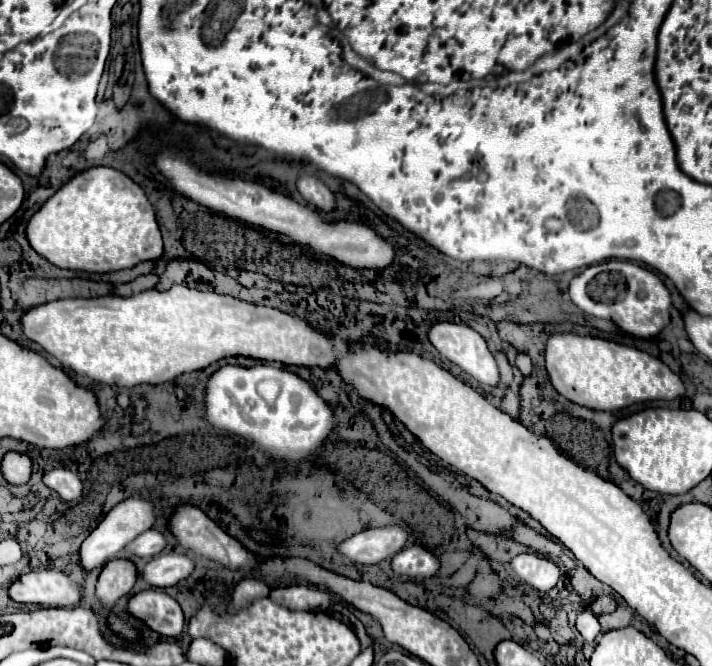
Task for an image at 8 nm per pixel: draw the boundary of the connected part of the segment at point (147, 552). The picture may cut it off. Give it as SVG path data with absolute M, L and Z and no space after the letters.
M144 531L132 543L128 543L128 547L124 547L124 551L128 555L136 555L136 557L154 557L164 547L166 547L166 539L164 539L162 533L158 533L158 531Z

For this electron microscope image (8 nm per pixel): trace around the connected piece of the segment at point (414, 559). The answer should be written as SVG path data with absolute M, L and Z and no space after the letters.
M412 545L402 549L390 563L392 571L400 579L426 579L438 571L436 557L420 545Z

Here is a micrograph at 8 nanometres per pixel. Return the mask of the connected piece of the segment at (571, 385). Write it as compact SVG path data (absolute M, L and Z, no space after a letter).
M556 333L548 339L544 357L546 371L554 389L568 401L574 401L588 409L614 411L640 401L676 399L684 395L680 377L670 371L660 359L640 349L626 347L602 337Z

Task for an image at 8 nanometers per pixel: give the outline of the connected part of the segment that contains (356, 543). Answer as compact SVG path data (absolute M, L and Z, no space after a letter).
M394 525L394 527L360 531L350 539L346 539L342 545L338 545L336 551L352 563L374 565L388 557L394 557L404 543L406 543L406 531Z

